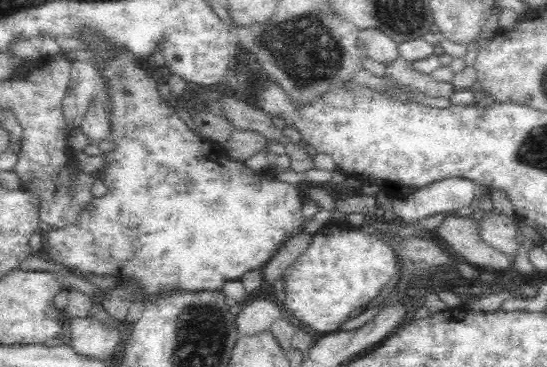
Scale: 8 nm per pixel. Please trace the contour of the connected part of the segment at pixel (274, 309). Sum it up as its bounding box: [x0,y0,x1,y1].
[235,299,284,337]

